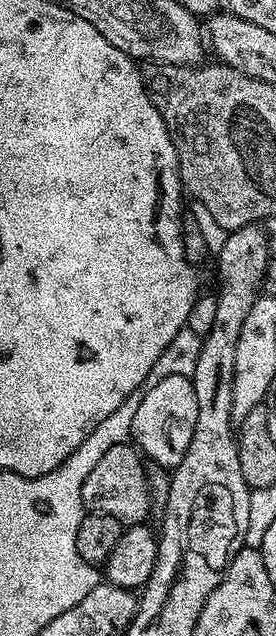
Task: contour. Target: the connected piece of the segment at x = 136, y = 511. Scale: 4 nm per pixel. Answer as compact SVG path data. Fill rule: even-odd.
M125 443L110 447L106 455L95 465L94 471L86 475L86 483L82 483L82 499L88 513L114 515L120 524L127 527L147 522L148 508L154 505L150 492L150 477L144 474L145 458L135 444Z

